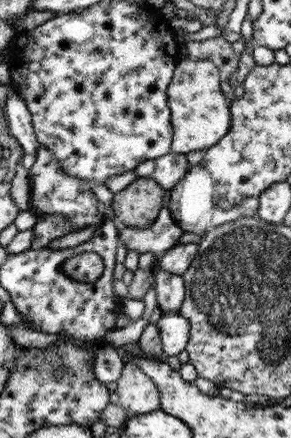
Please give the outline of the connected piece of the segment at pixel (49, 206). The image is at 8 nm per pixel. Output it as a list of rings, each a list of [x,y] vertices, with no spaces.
[[[37,147],[35,155],[36,161],[28,170],[30,186],[28,211],[37,218],[53,214],[61,215],[64,219],[67,218],[72,226],[78,227],[78,230],[100,224],[104,220],[105,206],[96,200],[96,196],[88,188],[88,183],[67,173],[52,151]]]

